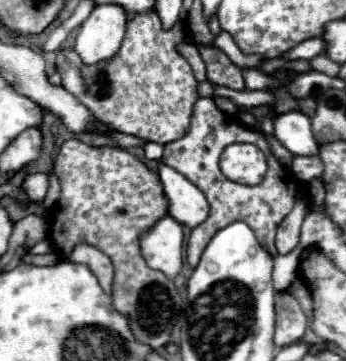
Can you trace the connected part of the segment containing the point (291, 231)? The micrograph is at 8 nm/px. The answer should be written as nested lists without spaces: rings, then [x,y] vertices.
[[[299,195],[299,201],[297,201],[295,209],[277,227],[275,247],[277,247],[279,255],[287,255],[297,247],[299,231],[301,231],[301,223],[303,223],[305,215],[307,215],[307,201],[303,201],[303,195]]]

